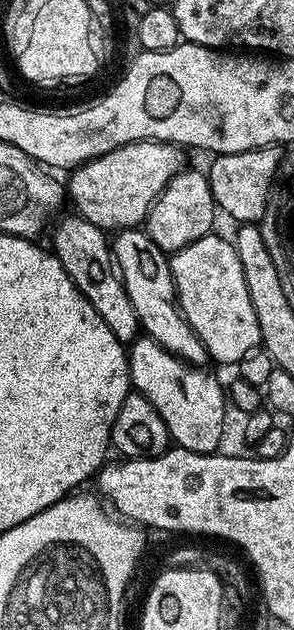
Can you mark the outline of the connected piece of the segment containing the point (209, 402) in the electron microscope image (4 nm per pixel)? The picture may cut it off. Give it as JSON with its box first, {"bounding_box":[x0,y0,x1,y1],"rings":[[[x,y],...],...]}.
{"bounding_box":[128,336,227,454],"rings":[[[141,336],[128,347],[129,355],[129,380],[132,389],[136,393],[143,395],[159,412],[163,424],[167,424],[167,432],[170,439],[180,449],[199,452],[200,454],[211,454],[222,449],[221,437],[225,434],[225,410],[227,411],[227,394],[217,383],[217,378],[213,374],[208,374],[205,368],[198,368],[196,365],[181,361],[163,348],[154,338]]]}

